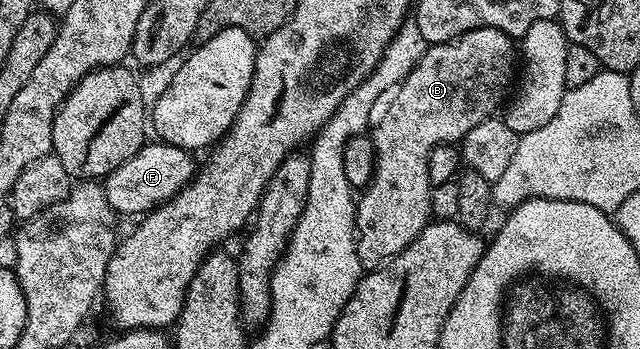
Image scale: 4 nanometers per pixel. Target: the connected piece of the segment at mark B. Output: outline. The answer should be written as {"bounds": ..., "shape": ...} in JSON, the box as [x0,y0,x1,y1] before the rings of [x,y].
{"bounds":[354,28,516,270],"shape":[[[477,28],[449,40],[447,44],[431,44],[427,47],[424,58],[416,62],[414,69],[389,97],[391,100],[386,113],[377,117],[372,128],[376,150],[374,176],[368,187],[357,197],[354,213],[356,250],[363,269],[373,270],[387,264],[418,237],[420,230],[424,230],[431,223],[432,185],[428,178],[430,152],[441,144],[460,142],[468,134],[468,130],[472,130],[472,126],[480,126],[480,122],[491,119],[497,113],[494,111],[503,107],[515,80],[516,44],[507,32],[495,28]]]}

